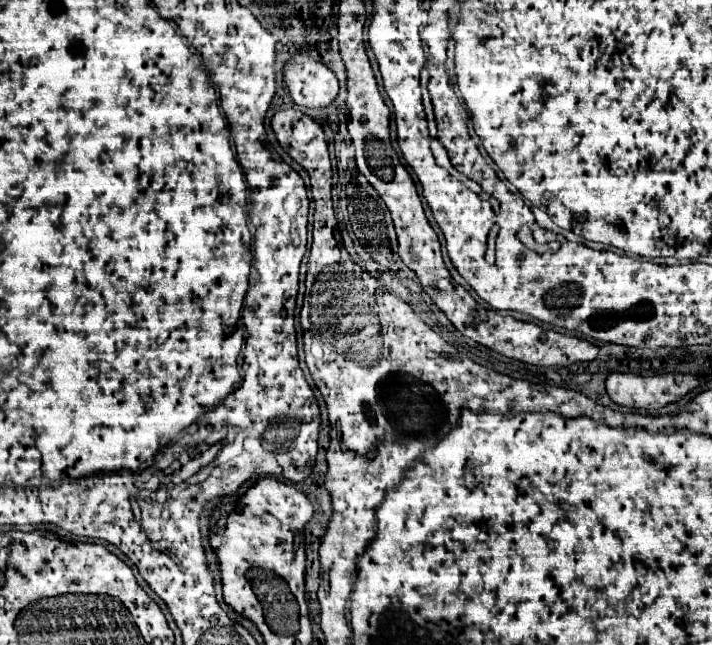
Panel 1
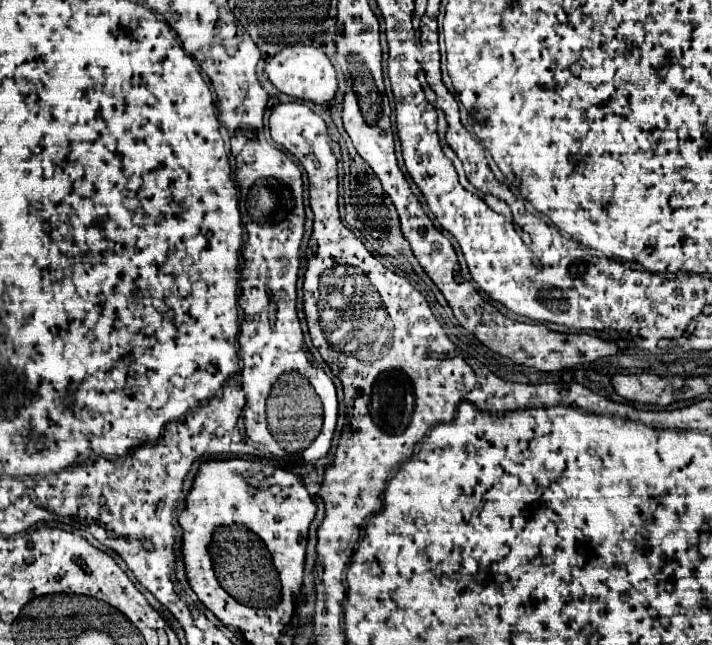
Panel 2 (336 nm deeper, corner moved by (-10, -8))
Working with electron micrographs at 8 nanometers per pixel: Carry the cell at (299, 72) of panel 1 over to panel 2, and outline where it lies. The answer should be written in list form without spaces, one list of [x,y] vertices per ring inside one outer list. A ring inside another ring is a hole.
[[[297,44],[296,57],[293,54],[293,46],[283,48],[281,52],[277,52],[267,64],[265,64],[265,74],[271,80],[271,84],[281,90],[287,96],[299,98],[299,100],[311,100],[315,104],[323,104],[329,102],[335,92],[337,92],[337,76],[335,76],[335,68],[329,62],[329,58],[325,56],[322,50],[317,50],[314,46]]]

